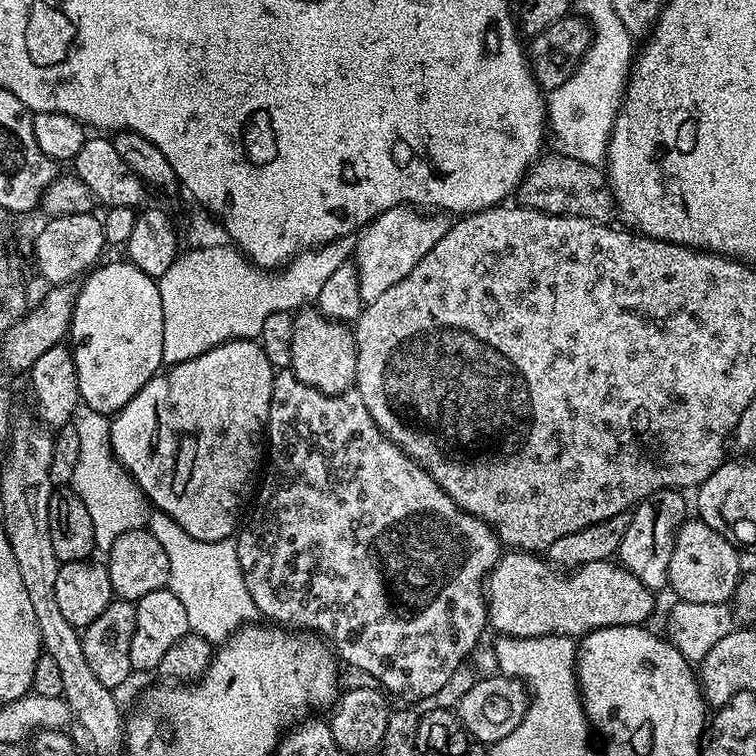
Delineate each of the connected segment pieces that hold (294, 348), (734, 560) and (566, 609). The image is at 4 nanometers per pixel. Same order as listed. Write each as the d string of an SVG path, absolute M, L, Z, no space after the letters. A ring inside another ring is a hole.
M305 306L292 317L294 338L290 341L290 371L306 386L327 396L353 391L356 383L356 333L347 323L326 318L315 307Z
M699 518L685 519L676 535L674 554L670 554L668 588L676 591L677 601L727 604L742 575L739 554L737 545L725 533L706 526Z
M508 550L501 555L486 581L488 601L488 622L493 633L518 638L538 638L539 636L570 636L583 638L599 628L610 626L643 625L656 608L653 589L648 588L630 570L615 559L586 562L580 568L573 568L567 574L536 552Z

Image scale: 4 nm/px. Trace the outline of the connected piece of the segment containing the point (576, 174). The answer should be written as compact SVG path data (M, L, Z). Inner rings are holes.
M559 154L541 155L528 169L524 181L514 196L523 207L533 208L551 216L577 216L597 220L599 224L609 223L614 216L612 189L608 186L607 175L597 165L578 162L578 158Z

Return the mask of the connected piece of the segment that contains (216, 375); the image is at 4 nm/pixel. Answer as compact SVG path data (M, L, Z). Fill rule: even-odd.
M255 339L228 340L224 344L206 350L206 354L198 354L180 364L171 365L167 370L153 376L150 382L146 382L146 386L142 386L142 390L138 390L138 394L134 394L134 398L130 398L130 402L126 402L123 410L111 417L112 453L116 455L120 465L132 475L132 481L143 490L153 508L159 508L168 517L174 518L174 522L178 522L178 526L182 526L182 530L186 530L190 538L202 542L218 542L229 539L241 527L242 517L257 491L258 481L262 476L262 465L266 460L266 429L270 414L273 375L274 369L270 358L266 358L266 354Z

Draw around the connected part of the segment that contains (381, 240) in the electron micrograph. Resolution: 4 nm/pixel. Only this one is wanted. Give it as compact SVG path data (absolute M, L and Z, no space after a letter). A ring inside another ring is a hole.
M411 206L391 208L372 219L359 233L354 263L358 270L358 282L360 293L365 304L374 302L374 298L386 294L394 282L402 282L430 250L434 250L435 244L447 234L450 227L450 220L444 214L429 214L424 210L417 210Z

